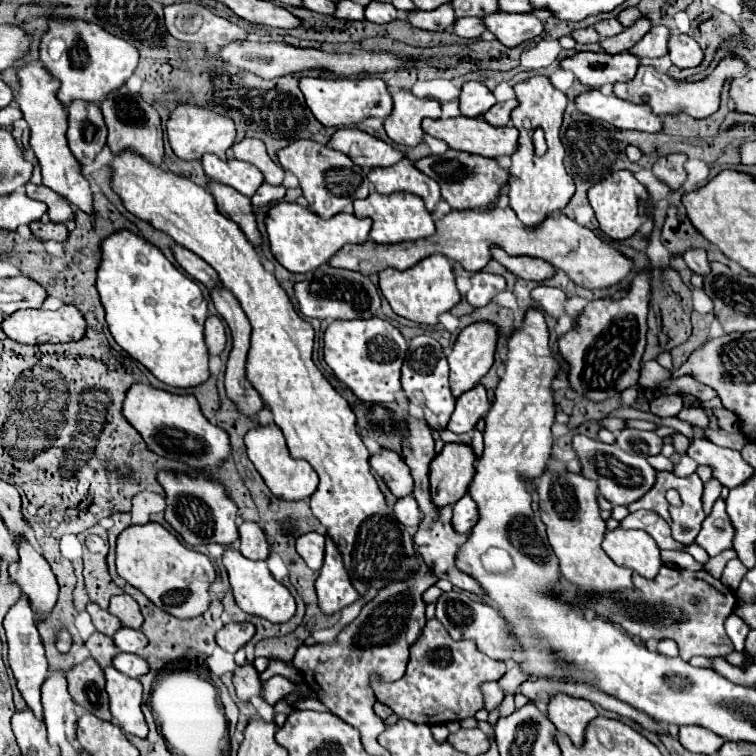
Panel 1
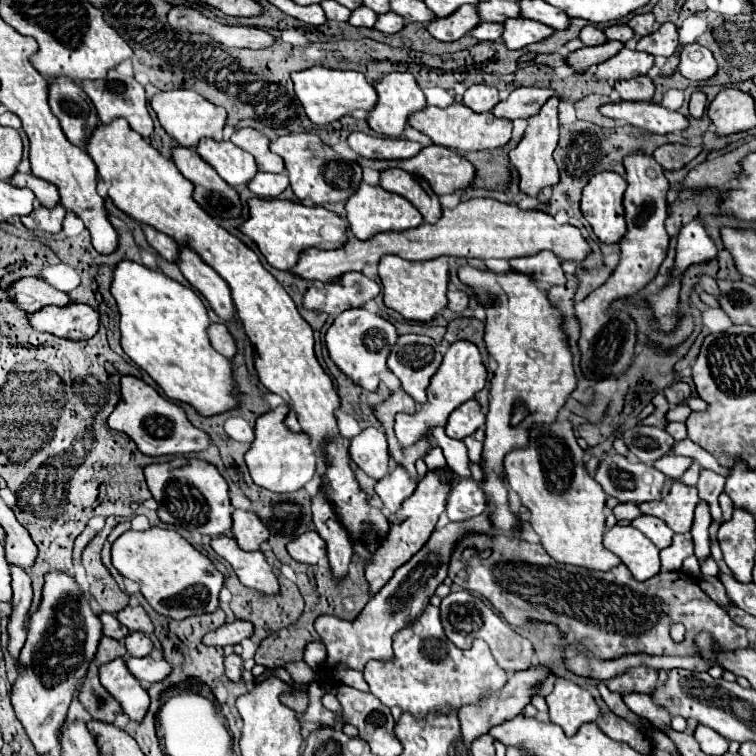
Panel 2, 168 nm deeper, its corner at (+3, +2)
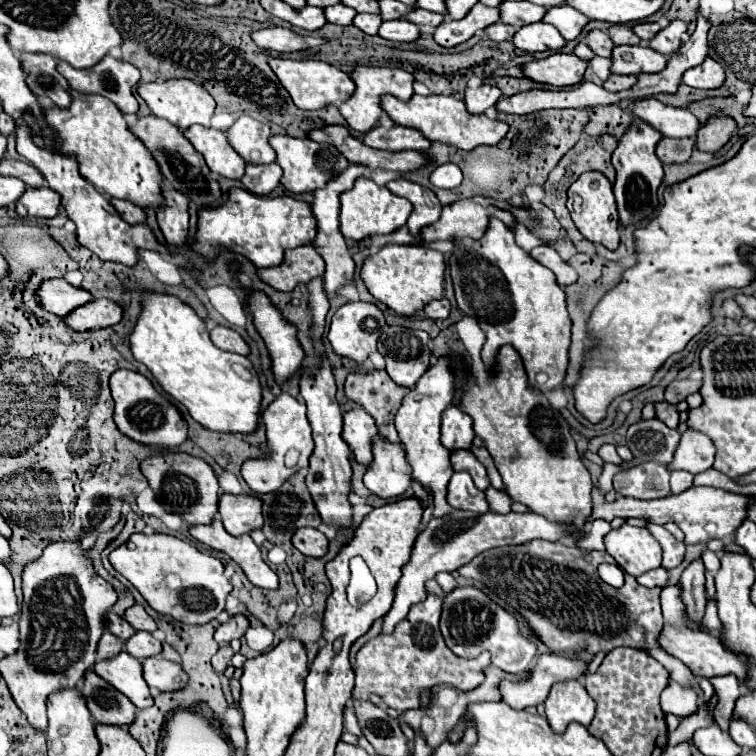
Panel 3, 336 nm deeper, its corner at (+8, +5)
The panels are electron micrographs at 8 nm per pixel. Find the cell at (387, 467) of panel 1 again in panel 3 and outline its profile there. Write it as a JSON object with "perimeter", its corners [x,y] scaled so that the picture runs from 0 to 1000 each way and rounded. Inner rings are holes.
{"perimeter":[[[463,541],[455,546],[455,583],[466,591],[468,607],[479,615],[492,610],[492,578],[497,573],[495,554],[479,541]]]}

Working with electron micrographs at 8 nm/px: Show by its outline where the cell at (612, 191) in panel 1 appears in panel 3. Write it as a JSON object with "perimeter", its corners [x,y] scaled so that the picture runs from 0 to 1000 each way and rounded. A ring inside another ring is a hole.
{"perimeter":[[[791,226],[770,229],[765,234],[765,239],[759,239],[757,247],[751,250],[751,269],[749,271],[751,271],[751,279],[757,284],[757,292],[759,292],[762,303],[778,319],[794,321],[807,332],[817,327],[817,321],[820,321],[820,313],[817,313],[817,276],[815,276],[810,245],[796,229],[791,229]]]}

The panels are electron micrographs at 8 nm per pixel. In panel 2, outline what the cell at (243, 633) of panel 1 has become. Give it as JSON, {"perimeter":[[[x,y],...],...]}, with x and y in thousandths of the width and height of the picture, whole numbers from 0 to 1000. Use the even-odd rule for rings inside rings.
{"perimeter":[[[308,820],[308,823],[298,823],[290,833],[276,836],[276,841],[271,841],[271,852],[276,854],[300,854],[300,852],[316,852],[324,844],[332,844],[335,839],[335,825],[327,820]]]}

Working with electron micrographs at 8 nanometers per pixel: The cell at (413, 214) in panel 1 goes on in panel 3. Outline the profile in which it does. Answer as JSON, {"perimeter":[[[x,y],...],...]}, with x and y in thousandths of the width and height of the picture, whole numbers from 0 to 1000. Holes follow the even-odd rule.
{"perimeter":[[[474,234],[468,247],[450,258],[450,308],[468,319],[479,319],[489,311],[513,311],[537,298],[542,279],[542,266],[513,255],[511,247],[500,247],[492,237]]]}

